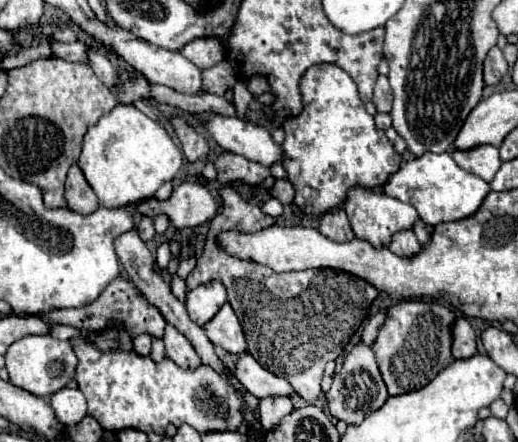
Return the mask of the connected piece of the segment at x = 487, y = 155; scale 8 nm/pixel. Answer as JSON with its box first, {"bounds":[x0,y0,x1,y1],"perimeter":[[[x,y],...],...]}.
{"bounds":[452,145,502,183],"perimeter":[[[480,145],[478,149],[470,149],[466,153],[452,151],[452,157],[464,171],[478,175],[486,183],[494,179],[502,165],[502,161],[498,159],[498,149],[492,145]]]}

